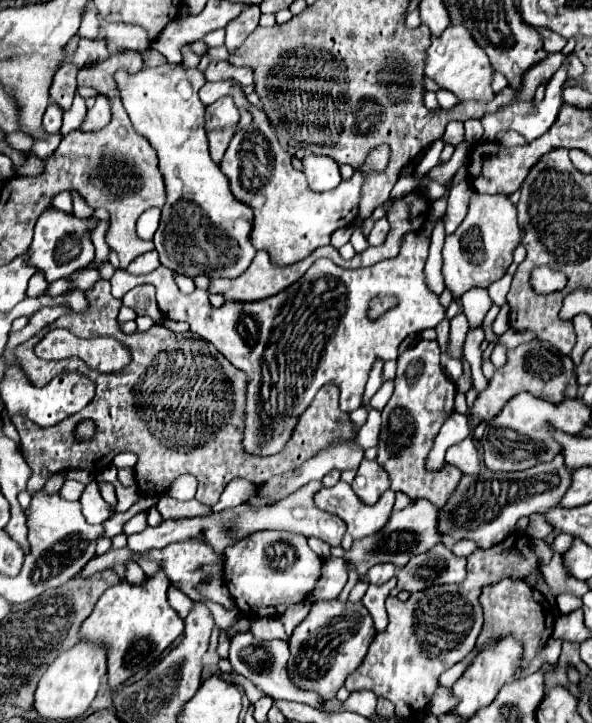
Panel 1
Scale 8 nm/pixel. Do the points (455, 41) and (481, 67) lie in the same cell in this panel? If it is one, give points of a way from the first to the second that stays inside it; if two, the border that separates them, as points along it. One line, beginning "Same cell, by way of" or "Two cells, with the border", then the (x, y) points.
Same cell, by way of (474, 69)

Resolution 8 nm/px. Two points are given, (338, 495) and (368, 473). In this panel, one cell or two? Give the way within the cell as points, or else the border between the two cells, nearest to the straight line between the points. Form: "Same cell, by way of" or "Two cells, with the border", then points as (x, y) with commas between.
Two cells, with the border (351, 484), (355, 494), (358, 494), (359, 498), (368, 505), (378, 502), (381, 494), (385, 490), (390, 489)

